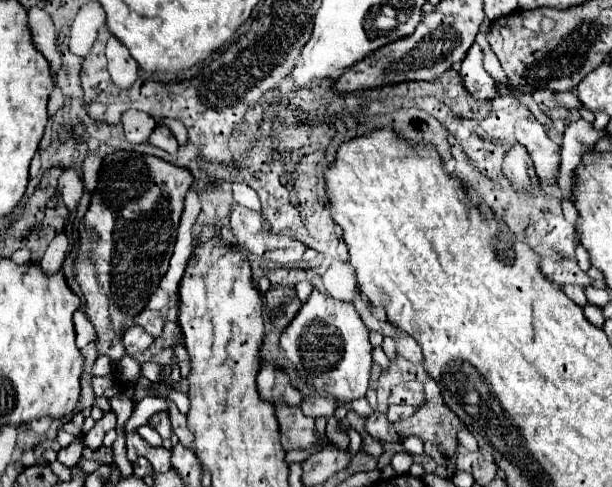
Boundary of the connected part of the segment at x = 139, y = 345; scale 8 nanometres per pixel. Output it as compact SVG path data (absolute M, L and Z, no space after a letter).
M132 327L130 331L126 331L124 335L122 335L122 343L124 343L124 347L126 347L126 351L130 353L130 355L136 355L136 353L144 353L150 345L152 345L152 337L144 331L144 329L140 329L140 327Z

